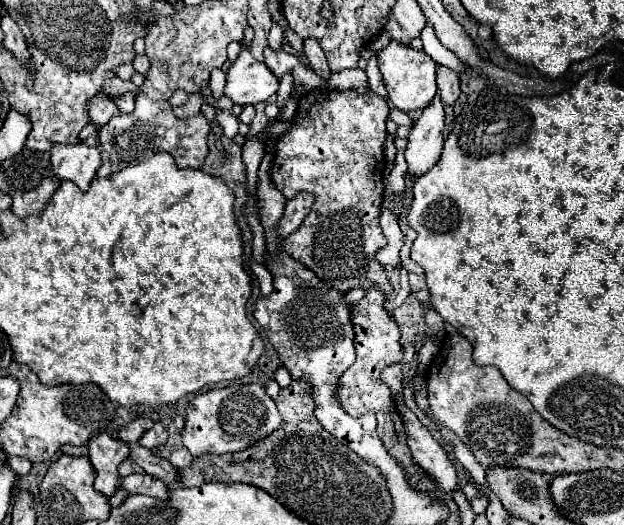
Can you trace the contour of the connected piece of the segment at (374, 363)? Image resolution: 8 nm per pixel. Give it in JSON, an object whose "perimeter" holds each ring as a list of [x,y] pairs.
{"perimeter":[[[371,288],[367,292],[367,296],[355,304],[355,312],[353,312],[353,326],[355,326],[355,348],[357,348],[357,360],[355,364],[343,372],[343,376],[339,378],[339,402],[343,404],[343,410],[349,412],[349,415],[356,417],[362,416],[365,412],[375,412],[377,416],[377,434],[383,440],[383,444],[389,448],[389,454],[395,456],[405,472],[411,476],[413,484],[417,484],[419,488],[438,488],[435,482],[427,476],[427,474],[413,463],[411,450],[407,446],[405,440],[405,430],[403,430],[403,422],[399,412],[395,412],[395,402],[391,402],[391,392],[385,386],[385,382],[381,380],[381,370],[389,364],[399,364],[403,360],[403,348],[399,344],[399,328],[393,322],[393,318],[383,310],[383,300],[385,296],[381,294],[381,290]]]}

